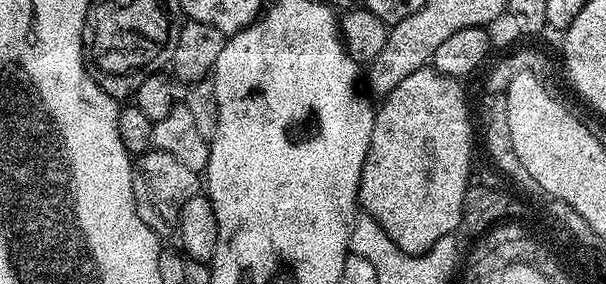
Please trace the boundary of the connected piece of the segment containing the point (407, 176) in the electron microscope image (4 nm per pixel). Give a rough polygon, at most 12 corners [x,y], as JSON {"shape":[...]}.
{"shape":[[431,66],[376,108],[358,204],[401,250],[459,229],[467,113]]}

